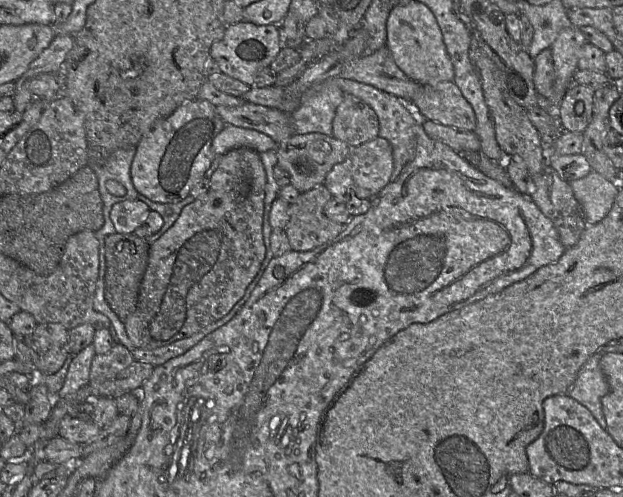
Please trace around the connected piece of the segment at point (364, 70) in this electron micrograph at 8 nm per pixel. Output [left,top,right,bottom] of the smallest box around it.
[341,45,424,104]

